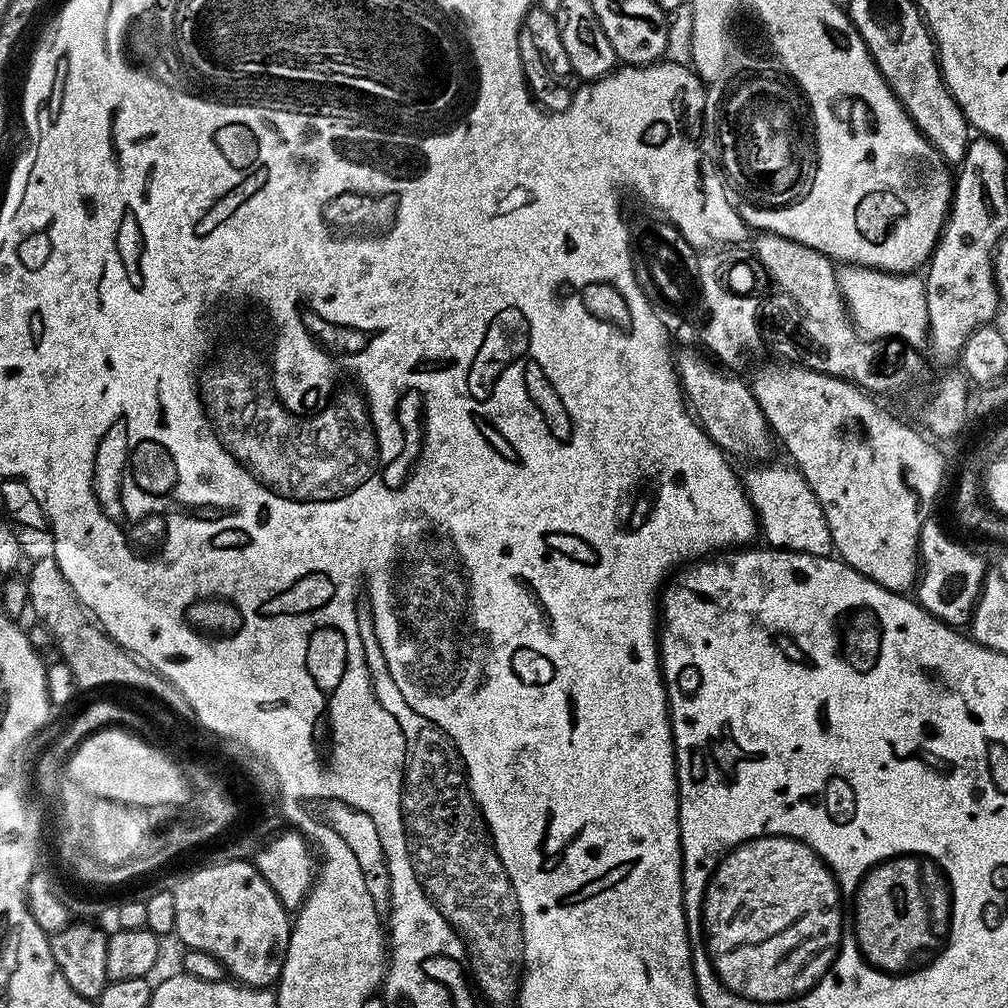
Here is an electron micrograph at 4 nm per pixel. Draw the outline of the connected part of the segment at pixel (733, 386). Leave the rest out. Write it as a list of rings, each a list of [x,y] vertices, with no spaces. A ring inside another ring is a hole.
[[[684,352],[681,356],[679,353],[674,360],[680,388],[689,409],[694,413],[704,433],[724,449],[725,453],[733,457],[745,456],[746,459],[752,460],[748,462],[767,461],[764,459],[772,452],[774,433],[768,427],[768,419],[762,414],[754,398],[749,381],[731,376],[731,371],[717,366],[707,355],[704,356],[699,356],[696,352]]]

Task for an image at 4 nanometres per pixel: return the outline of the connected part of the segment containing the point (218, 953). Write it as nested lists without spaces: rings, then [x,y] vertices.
[[[240,860],[226,862],[225,865],[208,864],[182,877],[171,892],[175,909],[174,936],[185,944],[185,949],[210,954],[233,981],[249,988],[271,989],[279,981],[294,924],[290,912],[252,862]]]

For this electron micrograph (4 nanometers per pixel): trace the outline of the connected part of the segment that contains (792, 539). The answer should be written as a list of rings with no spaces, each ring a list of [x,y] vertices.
[[[752,466],[748,473],[743,473],[742,483],[752,508],[756,511],[759,531],[765,536],[767,543],[773,548],[785,548],[788,552],[801,552],[811,556],[832,556],[834,549],[830,538],[830,526],[826,526],[826,514],[822,514],[822,506],[810,490],[806,478],[799,468],[764,468],[768,466]]]

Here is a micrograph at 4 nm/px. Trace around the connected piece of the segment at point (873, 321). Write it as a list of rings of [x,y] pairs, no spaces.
[[[845,265],[839,273],[840,293],[856,327],[868,338],[895,338],[908,346],[925,343],[928,311],[924,282],[916,274],[880,272],[877,268]]]

